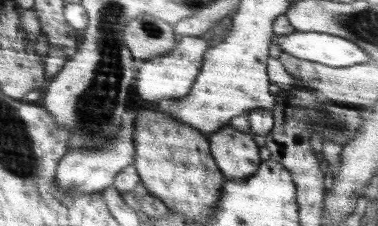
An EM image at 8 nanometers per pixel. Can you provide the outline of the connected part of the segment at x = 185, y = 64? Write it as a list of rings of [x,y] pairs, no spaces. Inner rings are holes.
[[[184,36],[178,46],[175,46],[170,55],[146,61],[138,77],[140,95],[148,101],[168,99],[168,97],[187,97],[194,86],[194,79],[199,77],[203,69],[204,54],[208,53],[208,43],[201,36]]]

